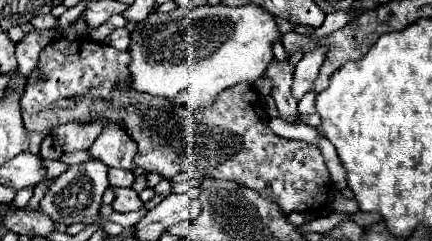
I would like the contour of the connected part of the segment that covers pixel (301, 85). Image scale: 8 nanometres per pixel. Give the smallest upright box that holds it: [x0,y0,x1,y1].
[292,48,328,100]

